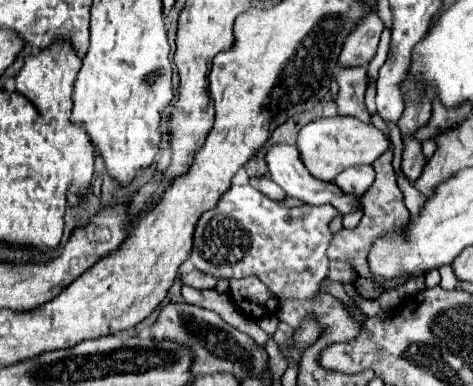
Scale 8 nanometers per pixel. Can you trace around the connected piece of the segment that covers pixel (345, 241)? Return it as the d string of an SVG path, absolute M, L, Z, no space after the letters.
M392 151L380 155L372 165L376 169L376 181L364 195L364 215L362 215L360 225L356 229L340 229L338 233L332 235L330 245L328 245L328 257L354 265L354 269L358 271L360 277L368 277L366 255L368 255L368 249L372 247L372 241L376 241L376 237L380 237L380 233L388 233L388 229L396 229L396 225L400 225L400 221L406 221L410 217L408 209L402 203L402 191L396 185L396 177L394 177L394 169L392 169Z

